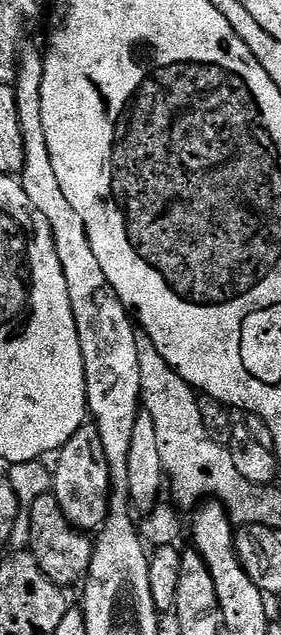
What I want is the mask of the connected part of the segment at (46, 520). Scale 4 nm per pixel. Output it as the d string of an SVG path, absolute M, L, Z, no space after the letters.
M51 491L34 500L27 509L26 515L33 528L33 540L30 547L31 555L36 557L38 566L50 582L60 589L68 590L71 584L79 585L87 577L88 567L92 562L94 540L91 535L81 535L72 523L62 514L62 506L58 506L58 498Z

